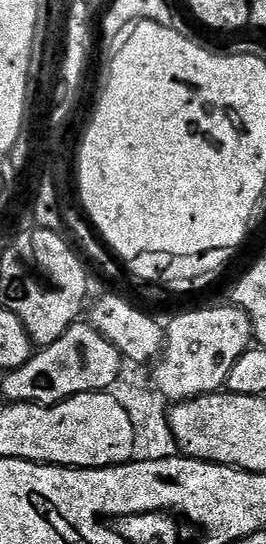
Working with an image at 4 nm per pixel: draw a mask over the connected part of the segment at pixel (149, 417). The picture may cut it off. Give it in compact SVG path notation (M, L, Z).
M123 360L120 373L108 392L130 414L131 425L134 427L132 456L135 462L166 460L177 456L178 448L168 421L168 400L155 387L151 370L145 364Z

